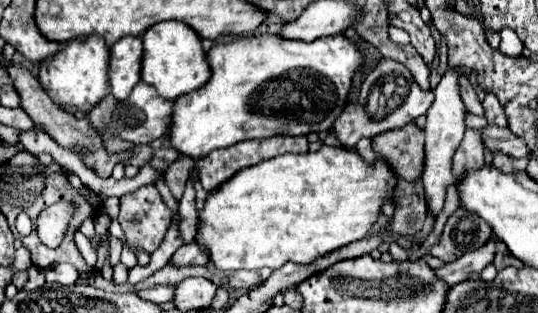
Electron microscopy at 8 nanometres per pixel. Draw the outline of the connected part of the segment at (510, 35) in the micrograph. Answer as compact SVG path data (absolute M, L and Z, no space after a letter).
M502 29L500 37L502 37L500 47L498 47L500 53L506 53L508 57L518 57L522 53L522 41L518 39L518 35L512 29Z

